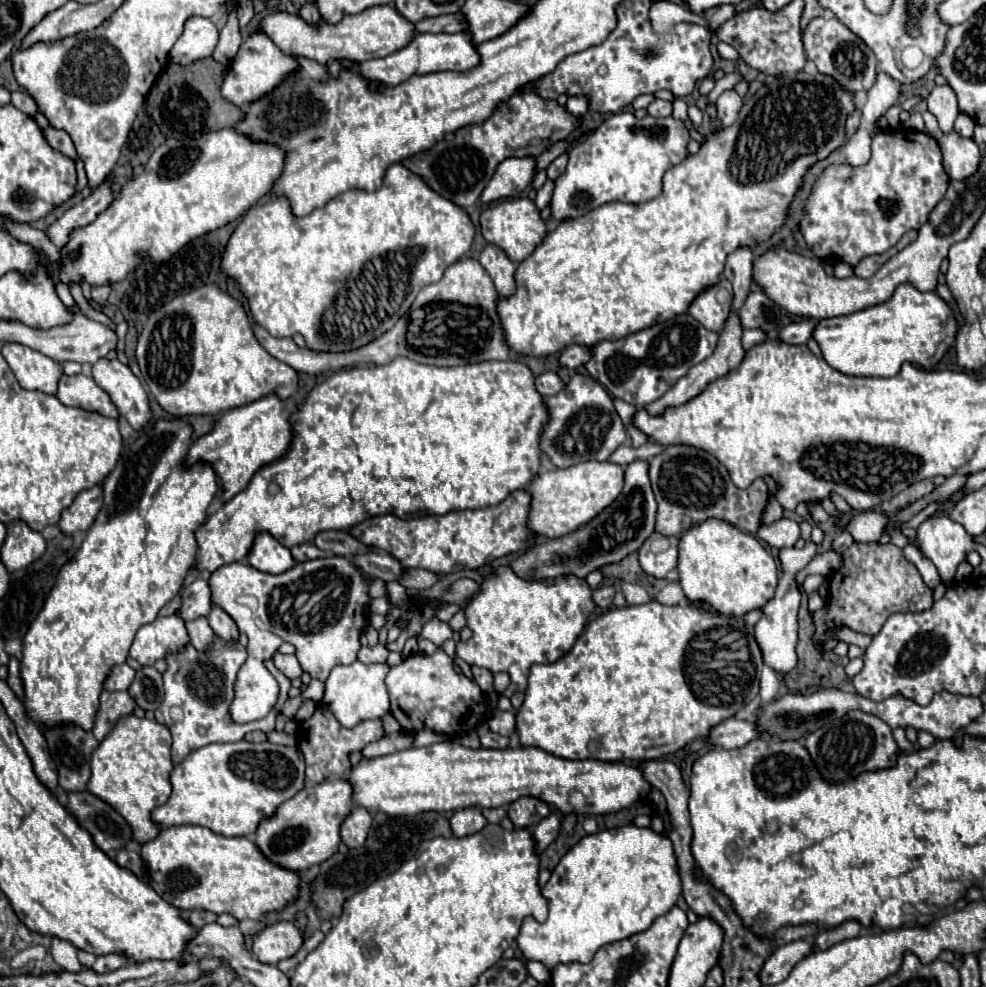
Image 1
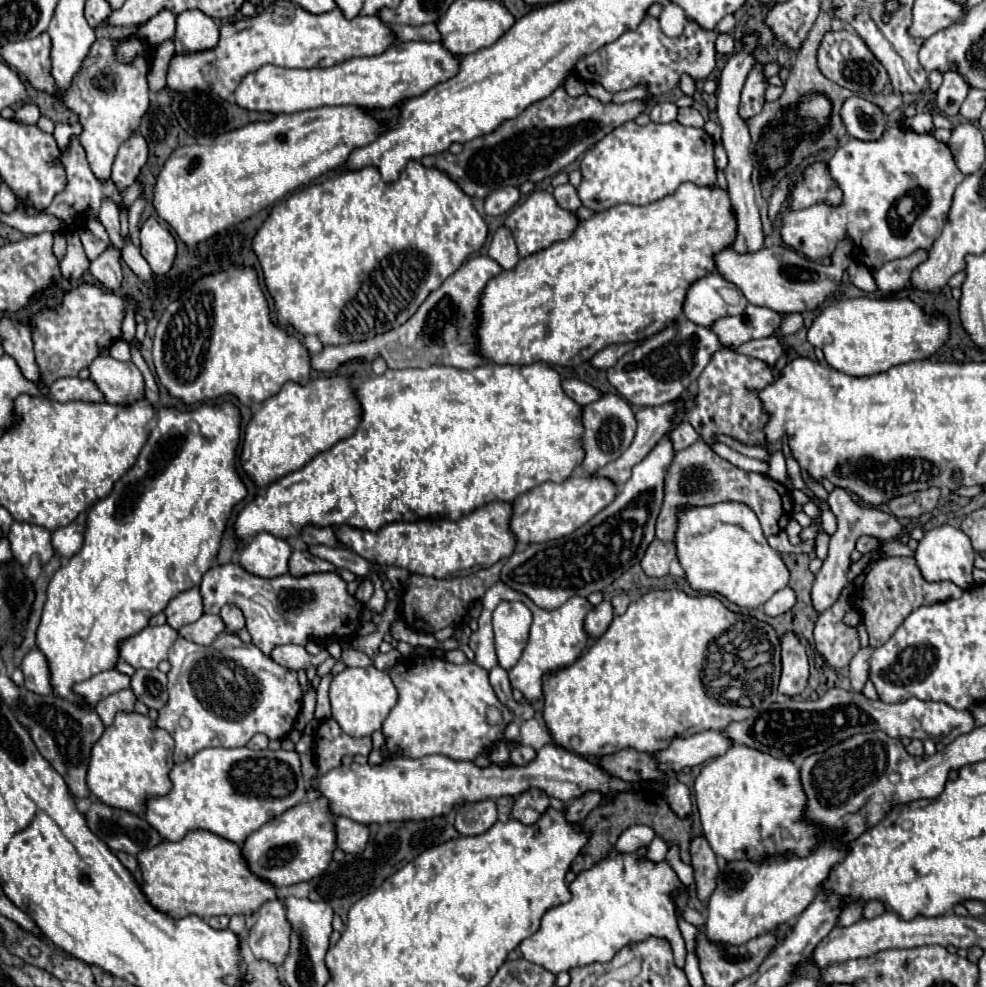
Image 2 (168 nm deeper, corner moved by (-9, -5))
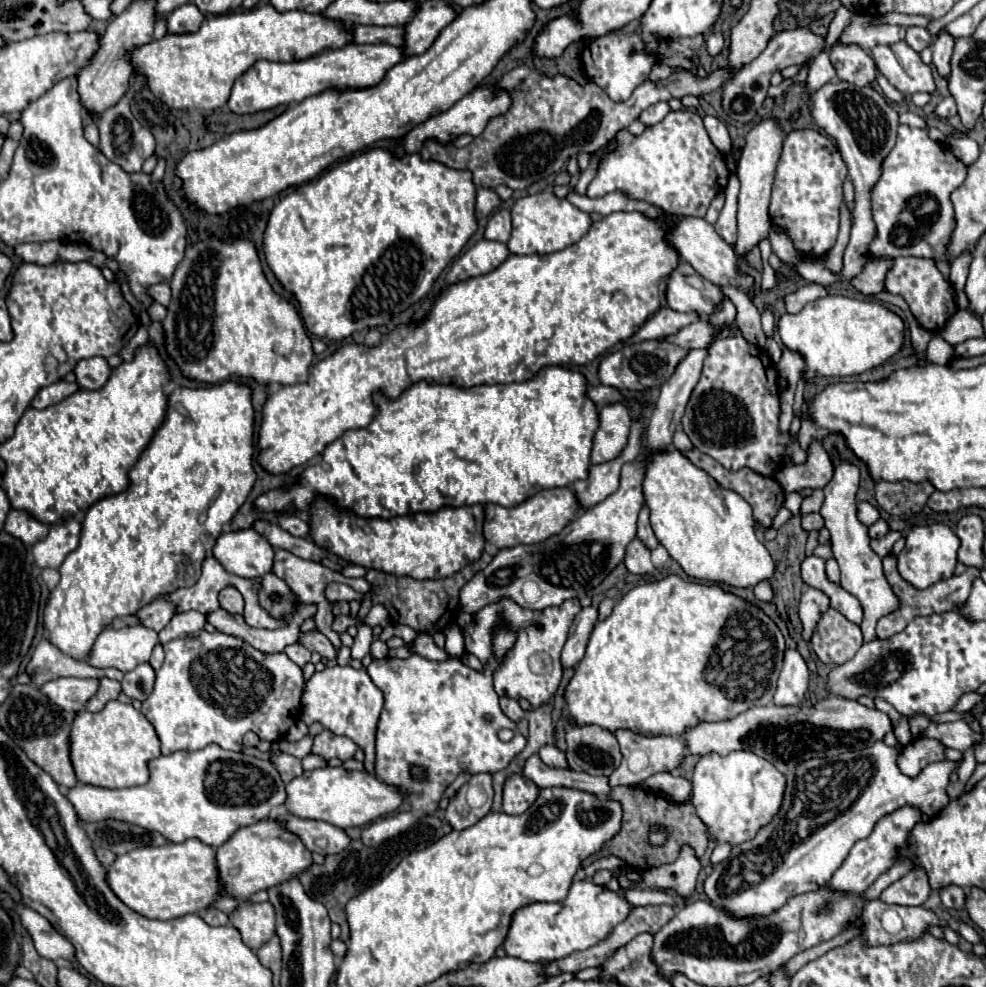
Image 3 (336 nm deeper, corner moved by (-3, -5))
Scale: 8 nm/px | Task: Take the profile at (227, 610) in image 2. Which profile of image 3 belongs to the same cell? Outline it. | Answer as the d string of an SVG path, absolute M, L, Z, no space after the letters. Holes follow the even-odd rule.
M232 587L220 591L220 607L232 615L240 615L244 611L244 599Z

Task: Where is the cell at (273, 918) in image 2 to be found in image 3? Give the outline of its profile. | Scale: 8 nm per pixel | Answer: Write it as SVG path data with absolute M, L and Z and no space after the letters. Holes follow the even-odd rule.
M240 903L240 907L230 915L232 925L240 931L244 945L252 951L260 949L276 935L276 915L272 905L266 903Z

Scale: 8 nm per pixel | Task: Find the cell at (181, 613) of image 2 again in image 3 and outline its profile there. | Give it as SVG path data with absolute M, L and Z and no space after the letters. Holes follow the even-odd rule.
M160 597L160 599L144 605L136 615L140 617L144 627L150 627L154 631L162 631L176 613L178 613L176 605L172 601Z

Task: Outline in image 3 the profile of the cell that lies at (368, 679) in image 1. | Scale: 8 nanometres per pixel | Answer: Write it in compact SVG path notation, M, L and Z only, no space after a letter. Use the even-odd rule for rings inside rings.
M332 665L326 667L320 673L314 673L310 681L304 687L304 695L301 697L302 712L300 720L307 726L314 721L320 721L328 731L334 735L346 735L358 747L364 749L366 759L366 771L372 773L372 761L374 761L374 735L380 711L384 707L384 693L372 683L366 669L354 669L350 665Z

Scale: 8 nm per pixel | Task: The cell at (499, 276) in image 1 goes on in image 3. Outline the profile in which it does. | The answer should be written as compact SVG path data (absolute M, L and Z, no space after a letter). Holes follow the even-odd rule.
M500 209L500 211L496 211L496 213L490 217L484 237L486 237L488 241L508 241L510 229L512 229L512 227L510 227L510 211Z

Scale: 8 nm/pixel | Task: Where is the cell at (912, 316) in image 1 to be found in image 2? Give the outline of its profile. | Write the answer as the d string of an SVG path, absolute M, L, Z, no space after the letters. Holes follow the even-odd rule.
M840 299L814 317L806 339L812 347L822 349L832 369L864 377L888 371L900 363L928 359L948 339L948 321L942 317L928 317L910 299Z

